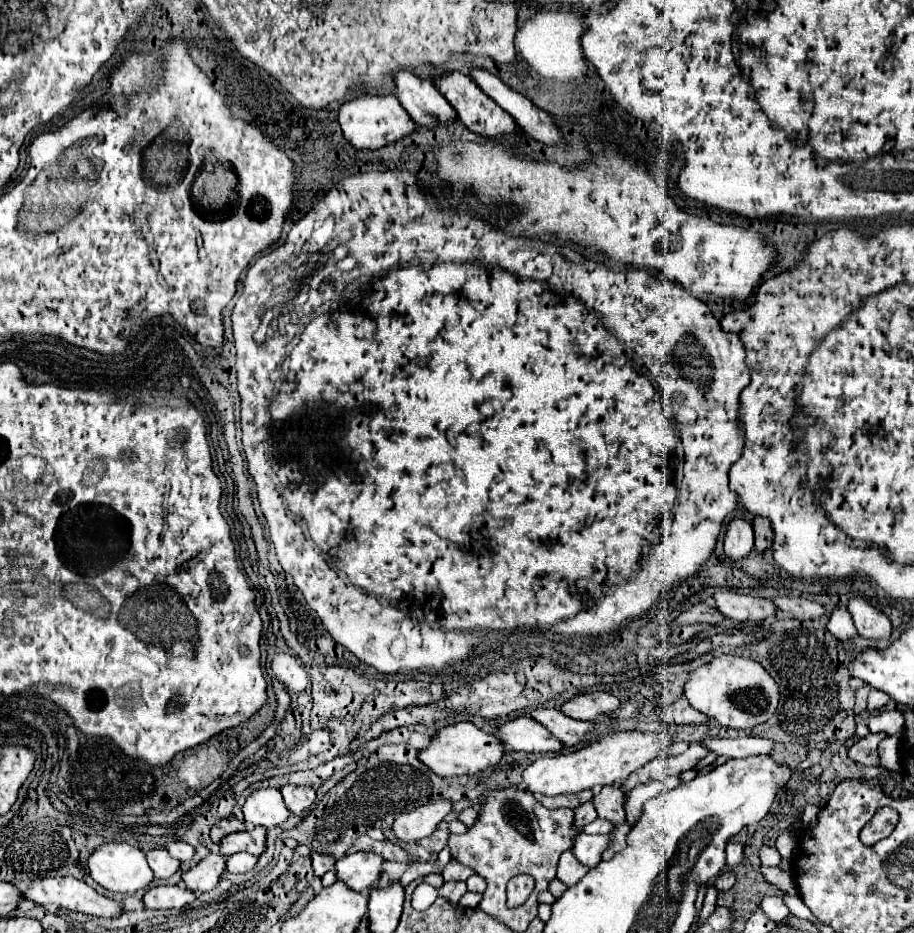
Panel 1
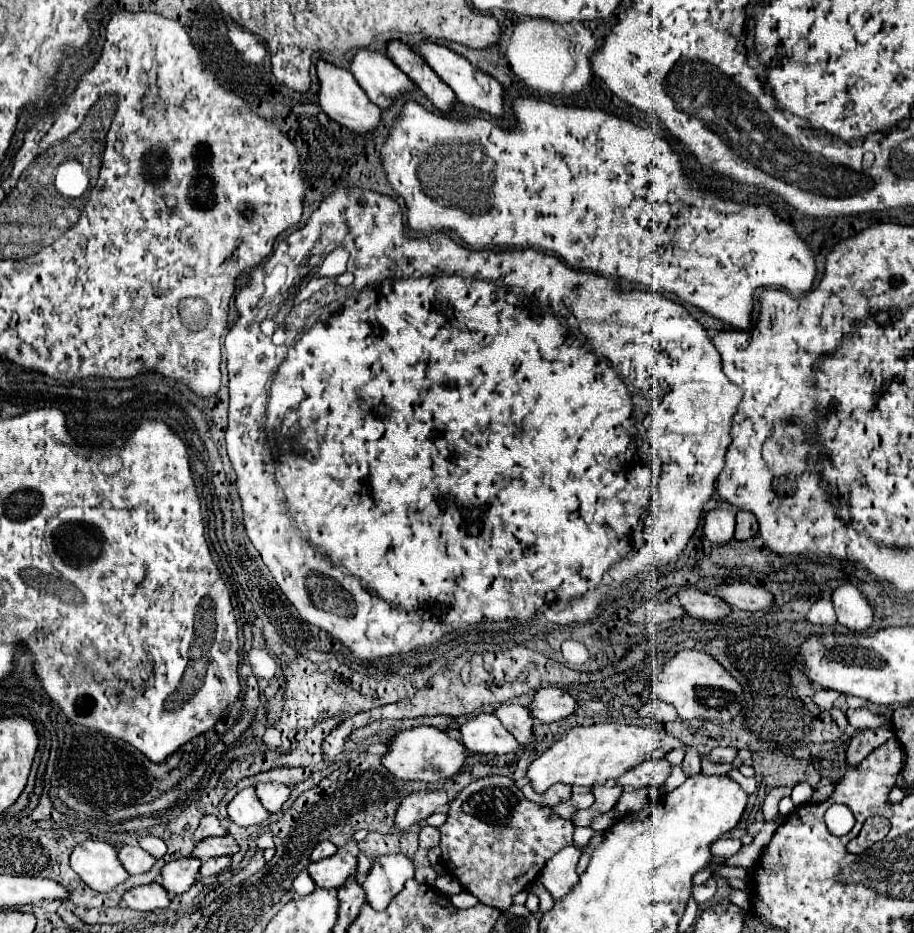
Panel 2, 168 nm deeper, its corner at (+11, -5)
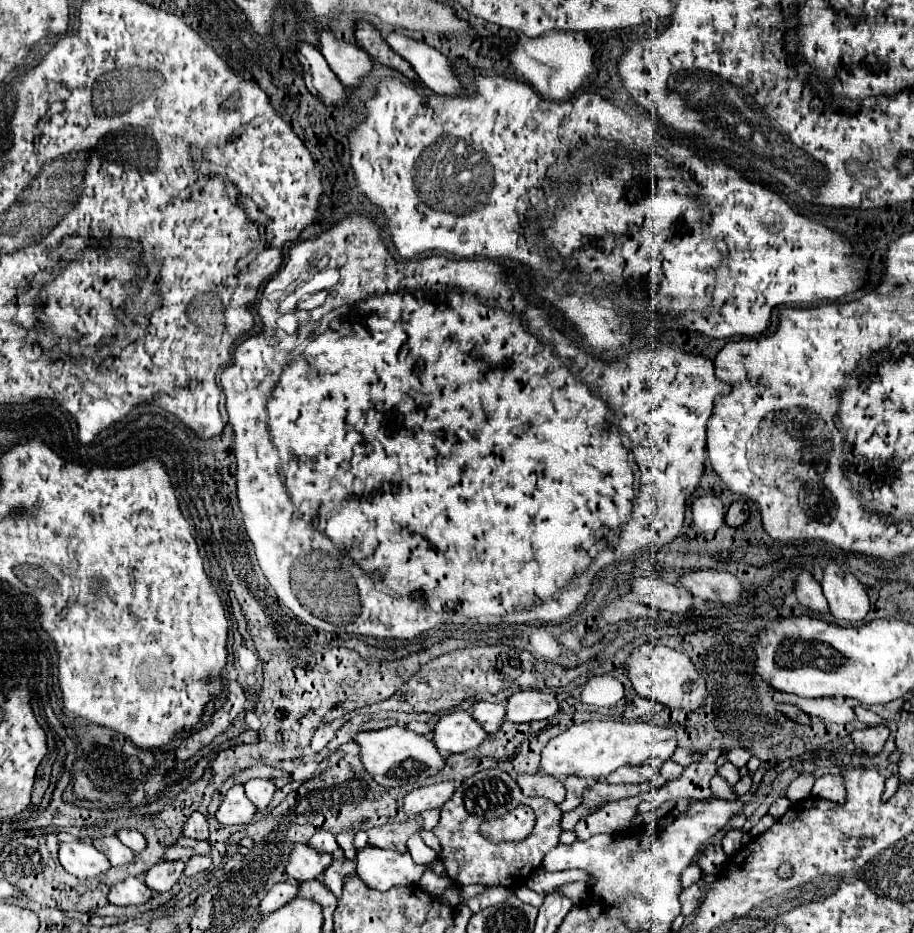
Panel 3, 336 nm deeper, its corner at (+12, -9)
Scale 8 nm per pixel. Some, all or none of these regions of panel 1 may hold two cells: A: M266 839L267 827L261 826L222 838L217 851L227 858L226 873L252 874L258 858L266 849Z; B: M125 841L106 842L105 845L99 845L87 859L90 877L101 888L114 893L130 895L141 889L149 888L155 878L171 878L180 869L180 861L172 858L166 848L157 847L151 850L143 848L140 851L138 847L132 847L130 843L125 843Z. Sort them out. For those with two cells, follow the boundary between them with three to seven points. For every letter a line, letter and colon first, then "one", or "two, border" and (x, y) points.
A: two, border (227, 858), (231, 854), (241, 851), (251, 853), (257, 858)
B: two, border (146, 849), (144, 852), (146, 863), (155, 877)

